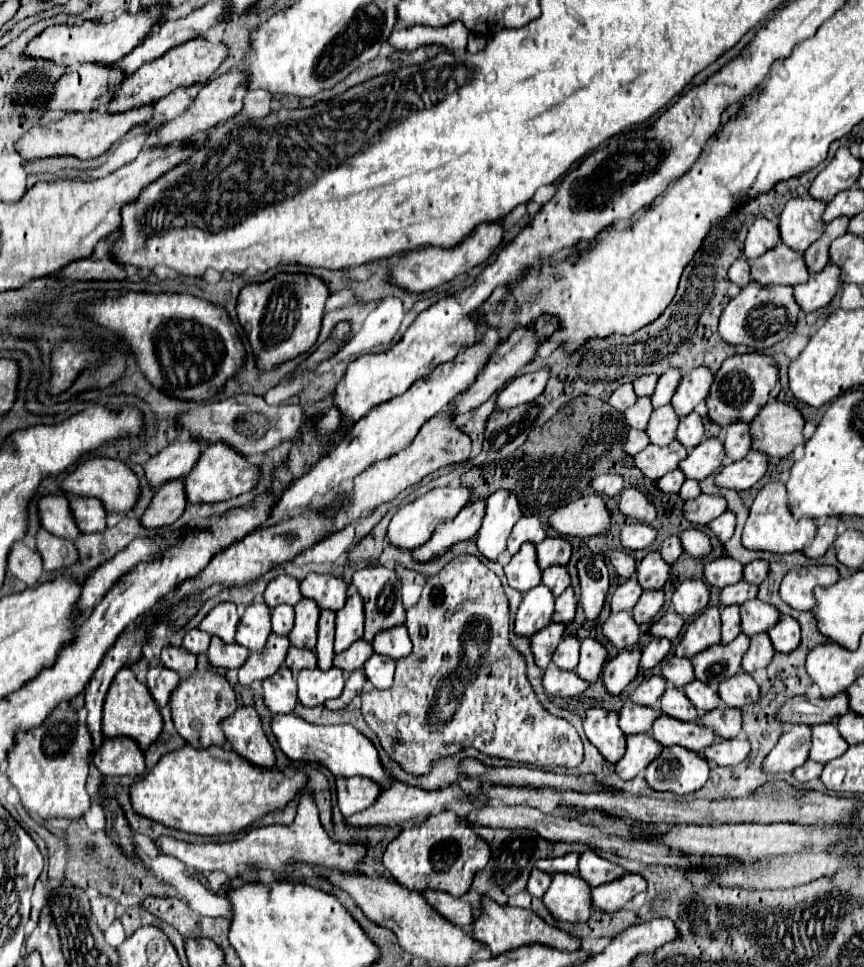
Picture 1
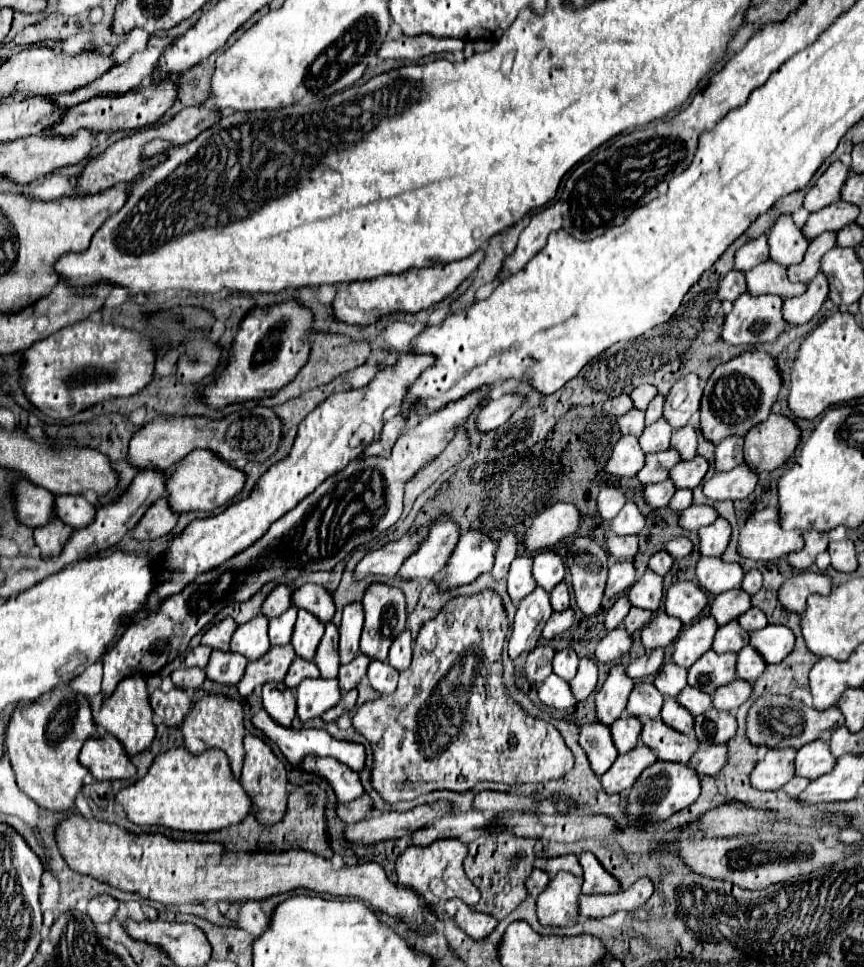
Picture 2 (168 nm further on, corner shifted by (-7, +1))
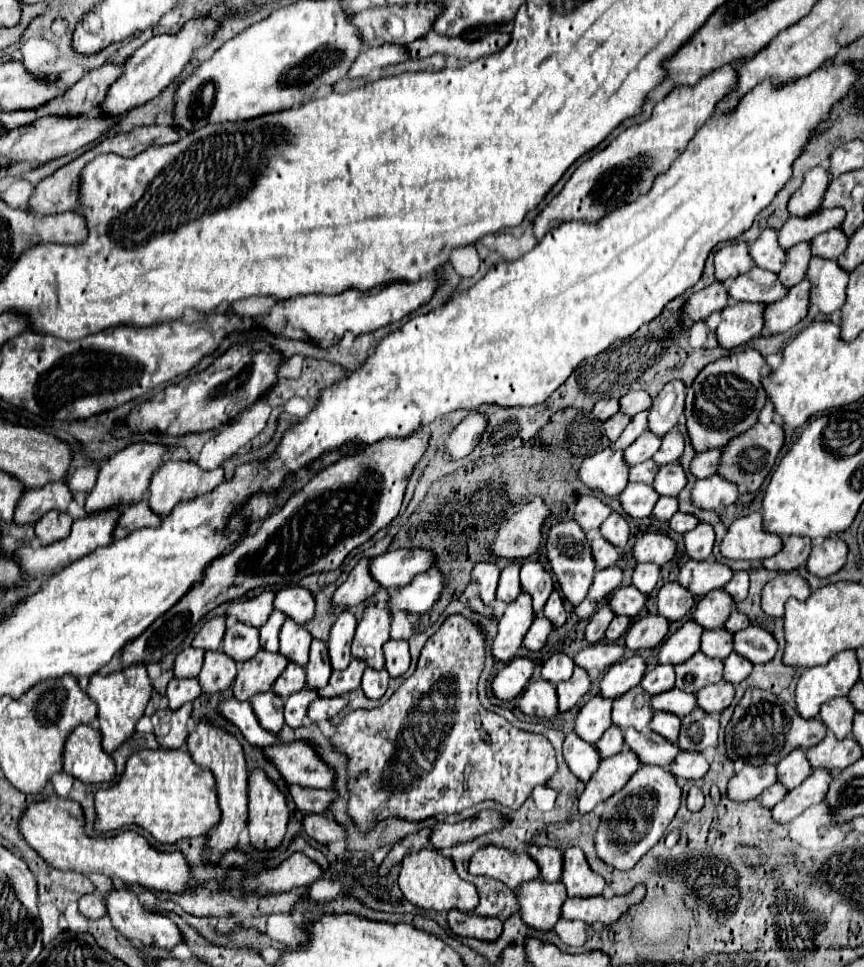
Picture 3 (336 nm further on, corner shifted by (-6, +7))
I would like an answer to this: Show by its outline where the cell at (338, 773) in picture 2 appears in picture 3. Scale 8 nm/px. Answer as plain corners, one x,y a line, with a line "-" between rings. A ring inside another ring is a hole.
279,743
265,749
265,755
277,765
289,785
333,789
335,771
319,757
309,743

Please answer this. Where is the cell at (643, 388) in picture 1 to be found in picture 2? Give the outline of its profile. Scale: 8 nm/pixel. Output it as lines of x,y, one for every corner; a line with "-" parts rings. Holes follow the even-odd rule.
640,385
640,387
636,387
636,389
630,393
630,399
632,399
634,407
636,407
636,409
642,409
642,411
646,411
648,403
650,403
654,397
656,397
656,387
652,387
652,385

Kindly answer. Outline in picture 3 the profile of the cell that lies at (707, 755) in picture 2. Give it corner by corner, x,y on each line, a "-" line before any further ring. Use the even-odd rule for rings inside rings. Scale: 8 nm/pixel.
681,751
669,769
675,777
701,779
709,771
709,761
699,751

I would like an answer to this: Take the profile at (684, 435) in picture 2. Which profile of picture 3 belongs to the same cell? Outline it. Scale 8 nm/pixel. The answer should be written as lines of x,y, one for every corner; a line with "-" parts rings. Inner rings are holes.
673,429
663,437
659,451
653,455
653,461
659,465
675,463
683,455
683,449
685,449
685,439
677,429

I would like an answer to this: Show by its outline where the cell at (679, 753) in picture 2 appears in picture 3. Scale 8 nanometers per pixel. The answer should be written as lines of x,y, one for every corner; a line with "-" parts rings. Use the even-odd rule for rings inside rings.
627,727
623,729
623,737
625,737
625,745
639,755
641,763
669,767
671,759
675,759
675,755
679,753
677,743
667,743
667,739
663,739
661,735
655,735
655,731
641,733

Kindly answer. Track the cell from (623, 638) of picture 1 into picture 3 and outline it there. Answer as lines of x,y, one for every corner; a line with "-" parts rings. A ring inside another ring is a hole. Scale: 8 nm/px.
599,641
599,643
593,643
585,649
581,649
573,659
575,659
575,665
591,671
591,669
607,669
609,665
617,663
619,659
623,657
623,647
619,647
617,643
607,643
607,641

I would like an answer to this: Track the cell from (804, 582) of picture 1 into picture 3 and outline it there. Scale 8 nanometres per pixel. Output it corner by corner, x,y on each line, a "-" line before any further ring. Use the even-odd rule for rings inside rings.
783,573
775,579
771,579
765,587
763,587
763,595
761,595
761,605
763,611
771,617
783,617
785,611
785,601
789,597
797,597
799,601
805,601
811,595
811,587
809,583
799,577
799,575
791,575
791,573

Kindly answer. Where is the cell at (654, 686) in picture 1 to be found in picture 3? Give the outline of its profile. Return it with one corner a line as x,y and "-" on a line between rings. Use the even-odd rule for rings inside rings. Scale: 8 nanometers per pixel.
639,685
627,691
623,699
615,699
613,703
613,725
621,729
635,727
637,731
647,731
653,717
653,711
647,707
647,703
651,703
651,697

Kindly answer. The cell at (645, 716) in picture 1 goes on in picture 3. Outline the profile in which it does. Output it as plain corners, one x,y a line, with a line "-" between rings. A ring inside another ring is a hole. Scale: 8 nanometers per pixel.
609,727
603,737
599,739
599,743
595,743
597,749
599,749
599,755
601,759
605,757
611,757
611,755
617,755
621,749
623,749
623,735
621,735
621,729
619,727

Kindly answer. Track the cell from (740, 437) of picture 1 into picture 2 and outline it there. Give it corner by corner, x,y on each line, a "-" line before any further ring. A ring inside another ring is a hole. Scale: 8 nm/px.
728,437
720,445
716,445
714,463
712,463
714,465
714,471
716,473
730,471
730,469
742,465
744,463
742,445
744,445
744,439
742,437

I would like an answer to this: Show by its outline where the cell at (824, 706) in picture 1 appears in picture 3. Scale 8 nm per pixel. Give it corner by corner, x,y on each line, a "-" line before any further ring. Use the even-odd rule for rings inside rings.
747,689
739,705
735,707
733,719
725,729
727,753
733,759
743,759
751,765
763,763
779,763
787,757
795,747
813,747
827,735
827,727
817,719
803,719
793,705
781,705
775,711
775,695
763,689

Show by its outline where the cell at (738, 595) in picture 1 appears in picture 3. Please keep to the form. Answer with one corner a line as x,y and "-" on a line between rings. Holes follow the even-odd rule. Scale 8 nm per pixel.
715,589
703,599
699,599
693,613
693,621
703,625
703,629
719,629
723,627
727,615
731,615
733,603
735,601
731,599
731,595
727,595
725,589

